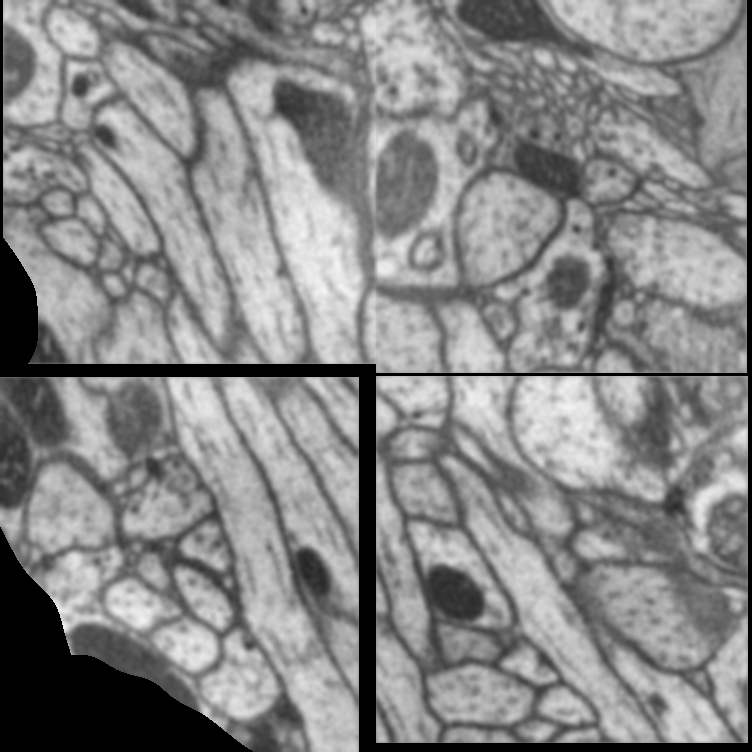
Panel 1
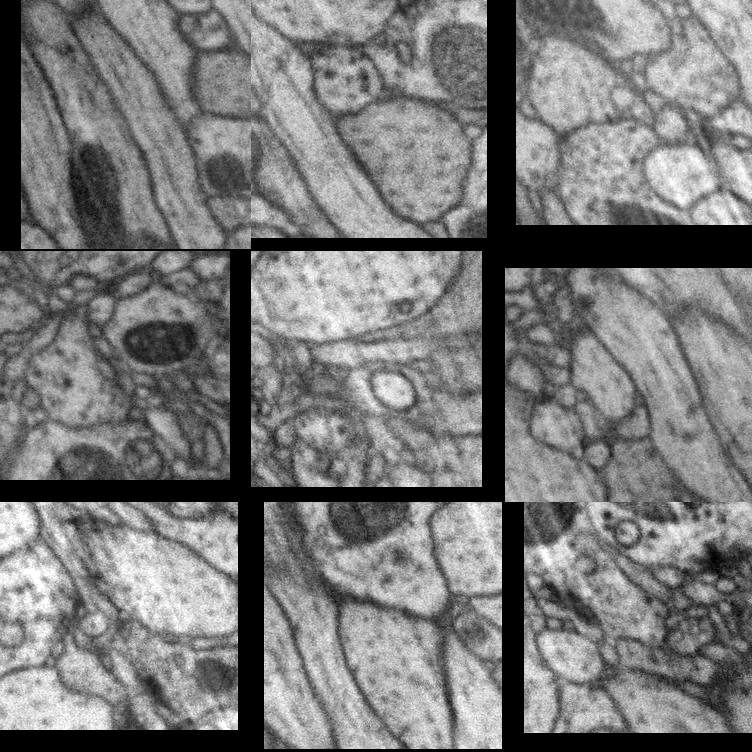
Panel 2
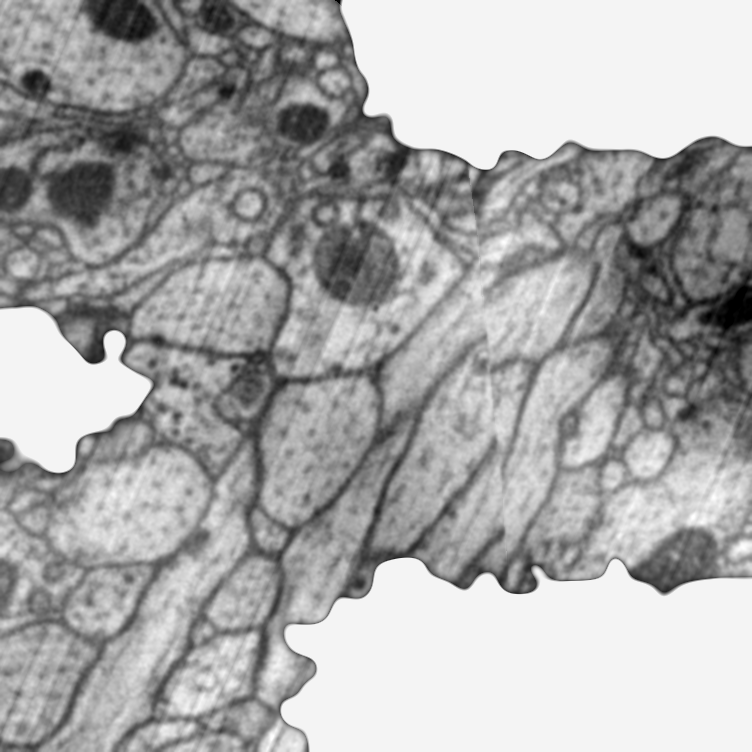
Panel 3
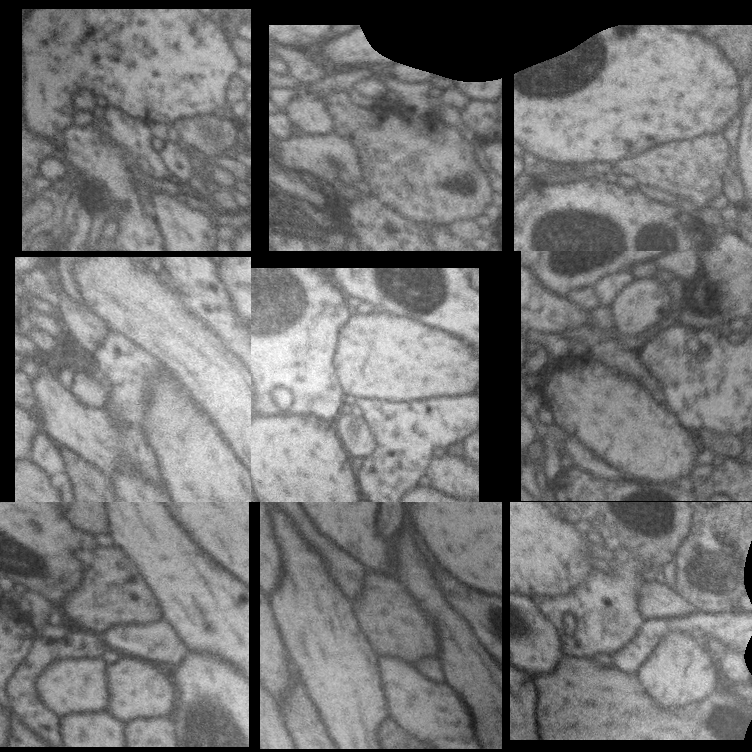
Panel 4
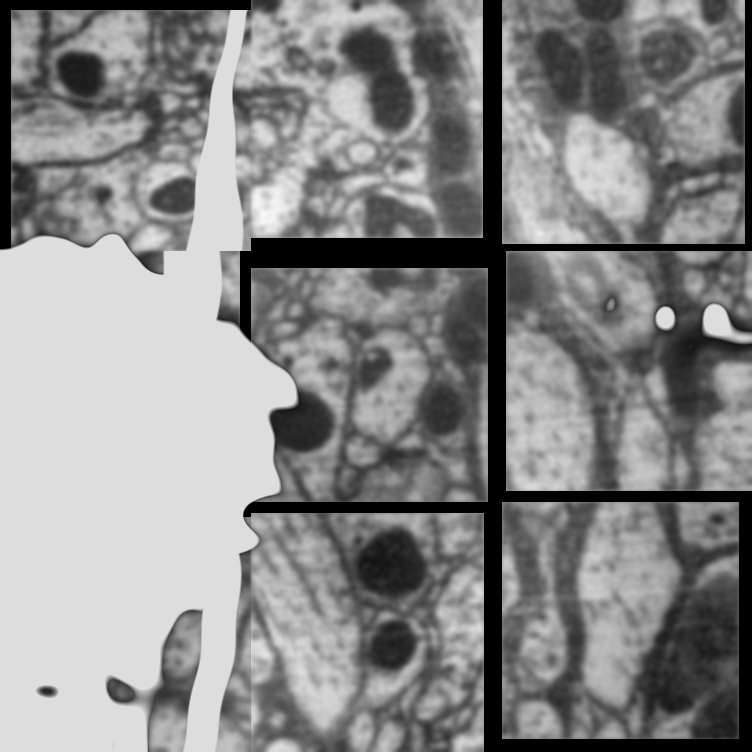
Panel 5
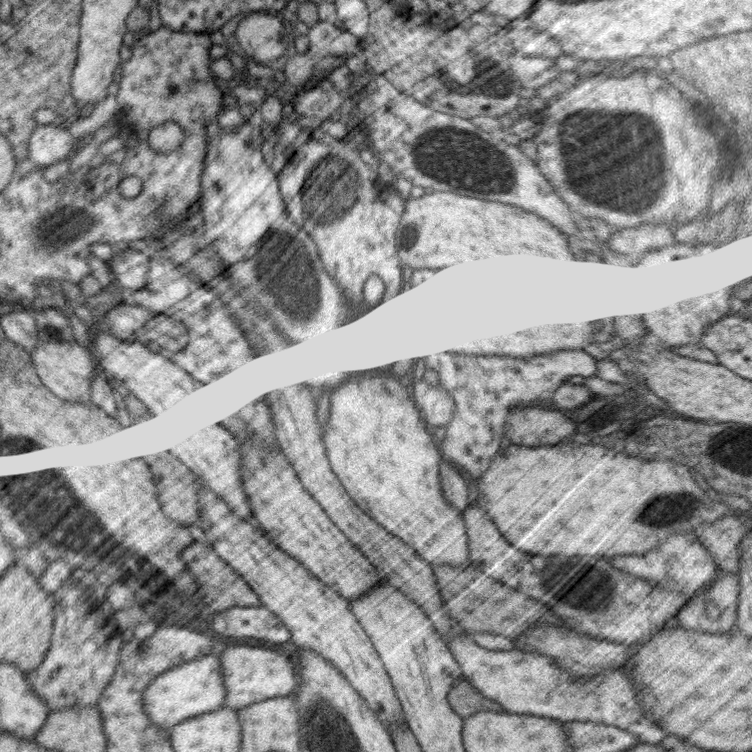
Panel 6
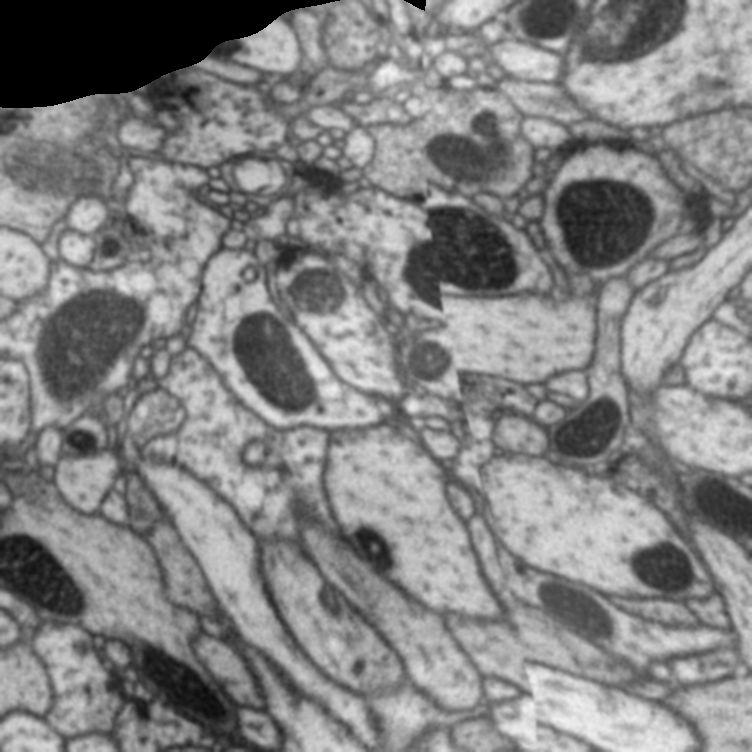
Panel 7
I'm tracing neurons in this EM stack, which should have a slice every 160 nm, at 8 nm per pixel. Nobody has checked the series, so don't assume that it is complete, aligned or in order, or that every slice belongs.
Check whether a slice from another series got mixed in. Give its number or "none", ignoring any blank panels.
5

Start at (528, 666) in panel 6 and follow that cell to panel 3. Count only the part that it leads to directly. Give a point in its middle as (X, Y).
(221, 672)

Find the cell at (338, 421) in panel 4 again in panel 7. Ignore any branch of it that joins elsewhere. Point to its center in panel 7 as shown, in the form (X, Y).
(442, 445)

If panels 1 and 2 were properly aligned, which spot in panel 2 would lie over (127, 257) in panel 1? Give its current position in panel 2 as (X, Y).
(596, 418)

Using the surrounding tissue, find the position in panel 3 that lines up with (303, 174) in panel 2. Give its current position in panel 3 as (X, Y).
(153, 698)

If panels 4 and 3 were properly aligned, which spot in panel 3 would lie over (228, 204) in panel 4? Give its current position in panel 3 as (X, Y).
(420, 185)

